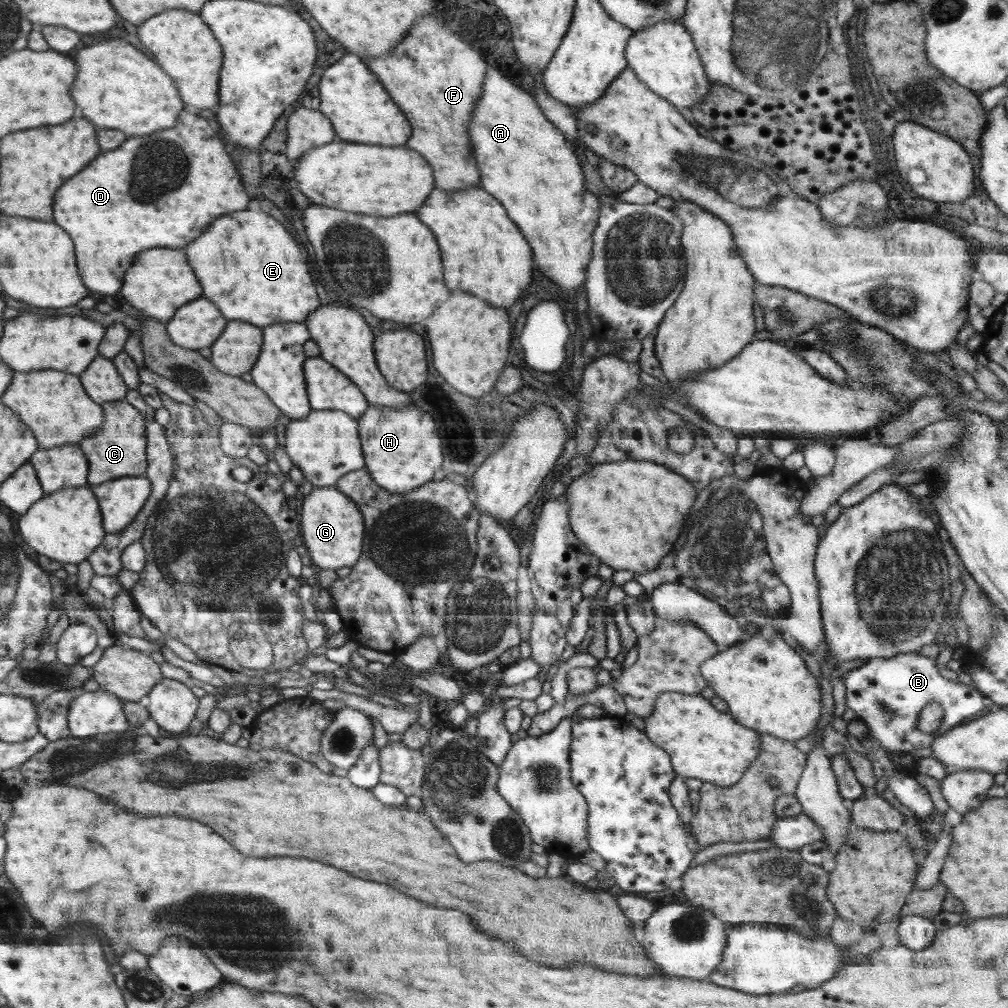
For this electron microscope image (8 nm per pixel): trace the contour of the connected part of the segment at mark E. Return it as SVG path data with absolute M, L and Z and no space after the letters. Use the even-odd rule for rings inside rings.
M242 210L240 214L220 216L211 226L202 238L183 250L188 250L187 258L192 258L190 266L196 266L196 274L200 274L200 282L204 282L204 298L216 302L216 306L224 310L224 318L244 320L262 328L284 322L305 323L309 314L320 306L314 280L300 258L300 248L286 228L268 213Z

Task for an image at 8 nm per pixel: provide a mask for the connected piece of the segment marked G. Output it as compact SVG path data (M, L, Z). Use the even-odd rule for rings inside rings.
M335 486L314 487L305 496L302 512L303 546L308 550L311 562L321 569L343 570L356 564L362 553L365 535L362 513L353 499Z

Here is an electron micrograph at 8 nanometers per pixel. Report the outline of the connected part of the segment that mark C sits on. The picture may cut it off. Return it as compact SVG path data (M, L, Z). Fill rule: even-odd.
M125 401L106 403L103 406L106 418L104 428L98 434L84 438L84 454L92 458L92 485L99 485L120 477L142 476L147 472L147 431L146 419L134 406Z

